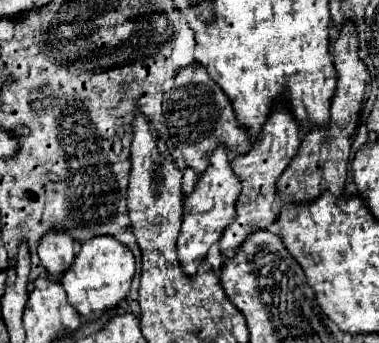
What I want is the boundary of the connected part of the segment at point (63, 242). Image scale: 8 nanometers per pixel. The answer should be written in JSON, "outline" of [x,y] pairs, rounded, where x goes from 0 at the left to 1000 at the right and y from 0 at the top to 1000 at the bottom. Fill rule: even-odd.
{"outline":[[[127,671],[100,711],[100,746],[132,805],[153,810],[164,787],[195,758],[195,700],[174,671]]]}

